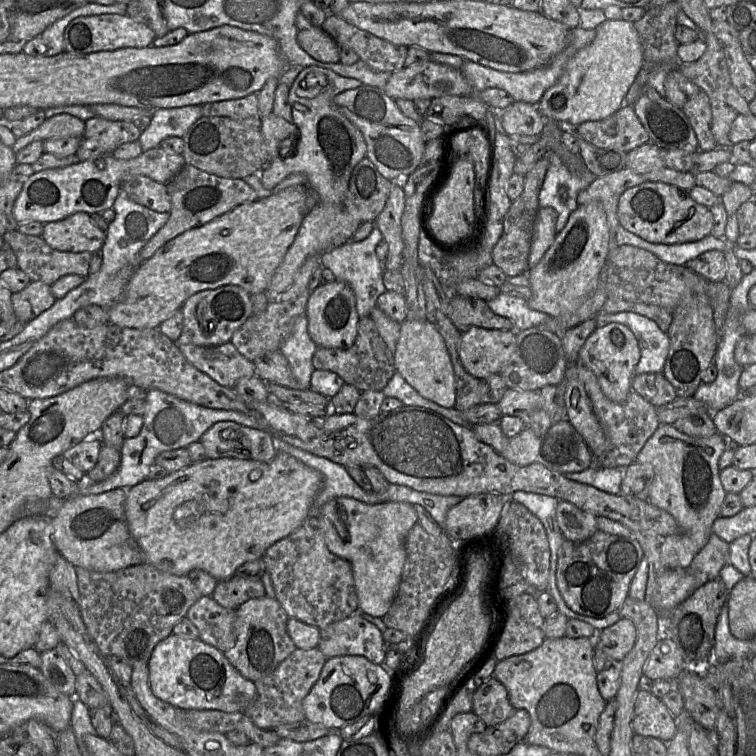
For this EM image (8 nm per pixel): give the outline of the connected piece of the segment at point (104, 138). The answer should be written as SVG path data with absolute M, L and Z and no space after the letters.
M98 116L85 121L84 138L98 140L106 154L112 154L121 144L138 141L141 133L133 122L110 121Z

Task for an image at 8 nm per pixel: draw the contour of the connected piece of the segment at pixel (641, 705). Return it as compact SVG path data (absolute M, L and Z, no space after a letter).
M639 690L634 705L632 728L635 734L655 737L668 743L676 733L677 719L652 692Z

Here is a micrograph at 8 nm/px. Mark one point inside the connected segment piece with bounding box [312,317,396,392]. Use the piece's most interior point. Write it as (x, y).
(368, 364)

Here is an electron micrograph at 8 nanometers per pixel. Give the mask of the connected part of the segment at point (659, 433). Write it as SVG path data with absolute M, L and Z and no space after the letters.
M661 424L637 455L635 462L650 465L653 469L647 501L671 514L682 530L680 534L662 539L660 558L664 568L688 568L696 554L709 541L712 525L720 516L720 509L727 494L722 486L719 470L719 459L726 446L727 439L720 433L710 437L695 437L680 432L673 424Z

